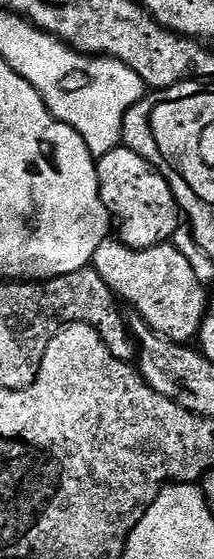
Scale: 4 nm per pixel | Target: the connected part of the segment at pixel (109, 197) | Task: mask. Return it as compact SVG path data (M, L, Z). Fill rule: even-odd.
M124 146L112 148L96 161L101 201L109 213L116 235L132 248L150 248L166 243L179 227L177 199L161 173L139 154Z

